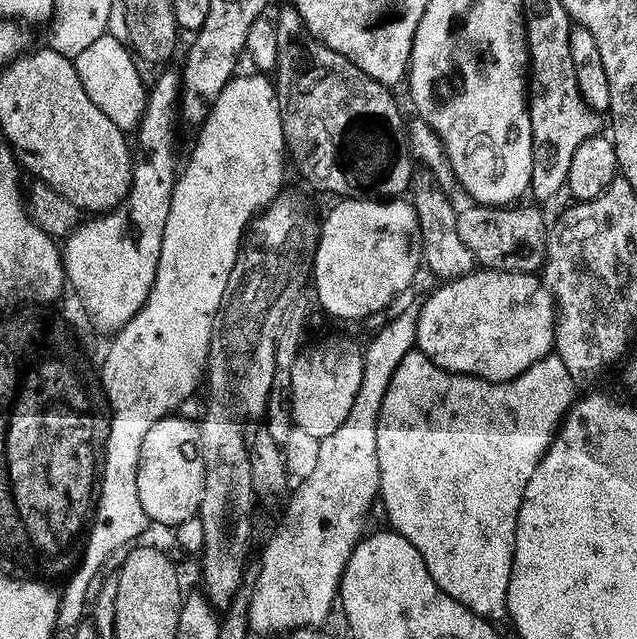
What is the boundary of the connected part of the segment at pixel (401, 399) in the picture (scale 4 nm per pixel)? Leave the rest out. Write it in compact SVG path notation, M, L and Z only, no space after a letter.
M557 357L537 365L527 375L522 376L517 385L487 385L482 381L456 381L455 376L441 371L430 359L417 358L414 360L411 358L402 364L397 375L394 376L389 393L385 396L387 399L381 412L381 426L378 428L379 465L382 475L380 499L383 504L386 502L386 511L390 514L391 525L394 526L391 528L397 534L404 536L418 550L420 557L424 557L428 573L432 573L438 588L460 605L473 611L475 615L490 621L495 618L493 615L498 615L501 611L503 614L507 610L508 600L512 594L512 576L516 571L520 520L528 503L528 492L539 478L542 461L553 447L555 439L560 434L560 428L565 424L579 398L579 388L571 377L569 369L564 365L564 361Z

